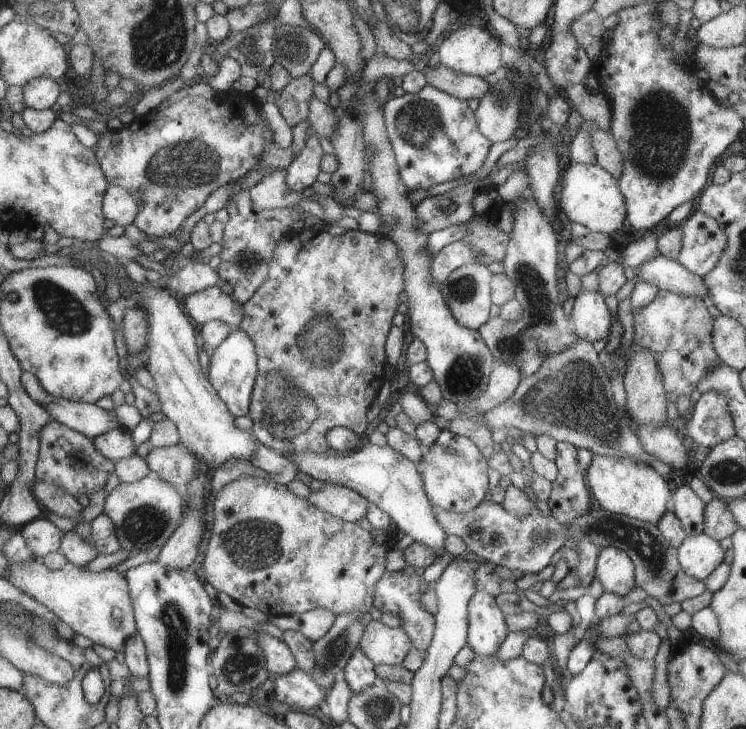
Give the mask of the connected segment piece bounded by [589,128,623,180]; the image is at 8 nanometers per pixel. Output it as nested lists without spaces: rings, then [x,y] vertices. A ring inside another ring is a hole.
[[[598,128],[589,132],[589,138],[596,154],[596,163],[615,180],[619,180],[623,160],[611,133]]]

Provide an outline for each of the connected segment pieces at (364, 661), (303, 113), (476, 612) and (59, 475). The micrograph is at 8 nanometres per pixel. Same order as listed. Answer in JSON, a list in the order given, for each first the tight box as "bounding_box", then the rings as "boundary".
[{"bounding_box":[342,647,378,694],"boundary":[[[360,647],[351,652],[351,656],[349,656],[349,660],[344,666],[342,676],[352,694],[357,694],[367,686],[378,683],[374,664],[361,652]]]},{"bounding_box":[272,73,314,128],"boundary":[[[307,73],[301,78],[291,79],[272,101],[287,126],[292,128],[307,119],[311,96],[314,96],[313,79]]]},{"bounding_box":[466,591,508,655],"boundary":[[[475,591],[467,608],[466,645],[474,654],[493,655],[508,633],[503,620],[505,614],[497,607],[493,596],[483,591]]]},{"bounding_box":[34,420,114,500],"boundary":[[[51,420],[39,430],[38,455],[34,468],[34,478],[43,482],[53,482],[69,496],[77,500],[78,496],[85,495],[87,498],[93,494],[99,486],[104,486],[109,475],[114,471],[113,463],[103,458],[95,450],[94,440],[73,432],[64,424]]]}]

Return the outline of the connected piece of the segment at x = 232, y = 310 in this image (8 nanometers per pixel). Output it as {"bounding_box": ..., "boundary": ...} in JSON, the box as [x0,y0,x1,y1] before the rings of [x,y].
{"bounding_box":[183,285,243,328],"boundary":[[[217,285],[184,296],[183,302],[185,312],[197,327],[210,320],[220,320],[235,328],[243,318],[242,304]]]}

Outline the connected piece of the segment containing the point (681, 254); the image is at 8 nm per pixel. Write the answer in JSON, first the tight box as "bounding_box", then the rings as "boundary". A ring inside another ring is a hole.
{"bounding_box":[675,210,726,276],"boundary":[[[697,210],[681,221],[680,250],[675,256],[685,270],[705,276],[709,274],[726,245],[726,236],[720,224]]]}

